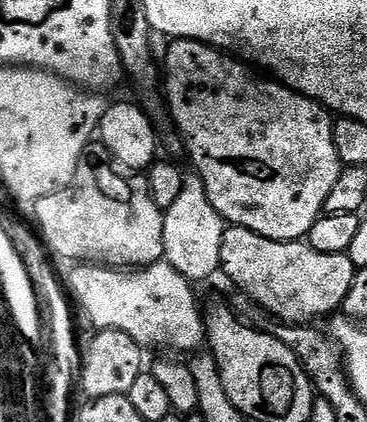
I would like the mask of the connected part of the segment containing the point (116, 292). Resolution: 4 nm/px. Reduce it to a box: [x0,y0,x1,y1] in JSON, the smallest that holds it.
[69,262,206,354]

